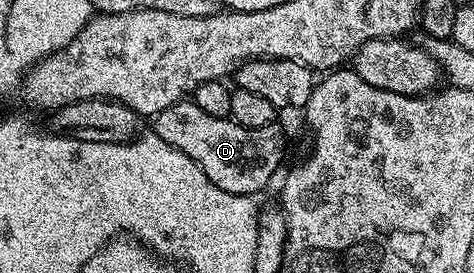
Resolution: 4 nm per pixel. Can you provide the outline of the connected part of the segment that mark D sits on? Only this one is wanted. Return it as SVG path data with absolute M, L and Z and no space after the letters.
M183 100L164 108L164 112L153 115L152 132L164 140L164 144L172 144L188 160L192 160L216 184L216 188L224 188L224 192L233 194L257 195L257 190L262 190L270 182L270 177L278 170L282 157L286 154L286 134L278 124L265 126L264 128L244 128L236 124L231 117L221 118L220 116L208 116L208 112L202 111L192 100Z

